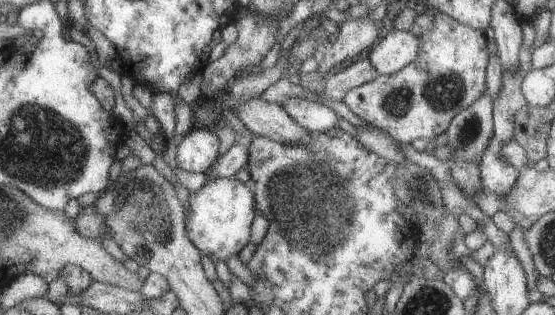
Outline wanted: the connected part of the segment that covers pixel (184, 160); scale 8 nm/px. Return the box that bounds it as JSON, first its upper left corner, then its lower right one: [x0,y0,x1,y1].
[177,125,220,173]

